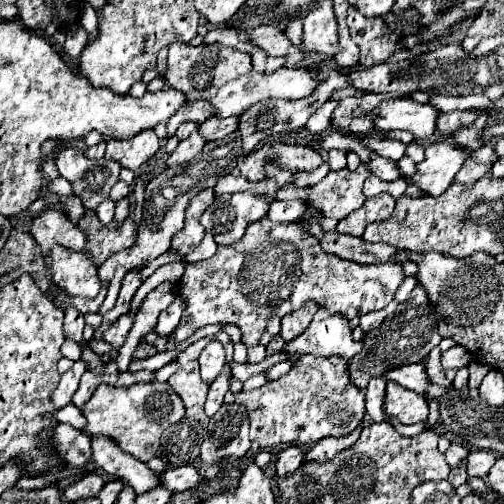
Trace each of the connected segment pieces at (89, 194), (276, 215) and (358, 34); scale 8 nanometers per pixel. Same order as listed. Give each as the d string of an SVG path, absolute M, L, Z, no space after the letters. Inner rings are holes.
M75 147L61 149L55 157L55 165L57 173L73 185L73 193L83 201L85 209L97 209L97 205L109 197L121 171L119 163L89 159Z
M275 201L275 203L269 205L267 217L273 223L289 223L289 221L301 219L303 211L305 211L303 201Z
M349 7L347 25L353 41L361 49L361 65L373 67L385 63L395 53L397 35L383 19L367 19L355 7Z

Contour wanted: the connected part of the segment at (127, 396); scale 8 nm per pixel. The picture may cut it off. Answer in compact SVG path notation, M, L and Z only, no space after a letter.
M135 383L131 387L111 387L99 385L93 397L85 403L83 415L87 425L83 427L85 435L89 437L109 437L113 439L125 453L133 455L135 459L147 463L155 457L159 449L159 441L163 431L181 421L185 415L185 405L181 397L169 387L169 383Z

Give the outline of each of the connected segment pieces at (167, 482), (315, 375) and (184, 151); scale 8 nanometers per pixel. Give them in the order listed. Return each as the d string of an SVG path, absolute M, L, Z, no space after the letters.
M183 465L183 467L177 467L177 469L165 471L165 473L161 473L161 479L163 479L163 487L167 487L173 493L181 493L181 491L193 489L199 483L205 481L205 477L193 465Z
M305 355L303 359L295 361L289 373L275 381L267 381L263 387L253 391L229 391L225 395L225 403L239 403L247 409L251 421L251 441L259 441L261 449L265 447L281 447L281 445L313 445L323 437L341 437L355 431L363 417L365 417L365 395L359 387L355 387L349 379L347 361L341 357L315 357Z
M193 131L187 139L179 141L179 145L177 145L175 153L173 153L173 155L169 155L167 165L169 165L169 167L173 167L173 165L181 165L181 163L191 161L197 153L201 153L201 149L205 147L205 143L207 143L207 141L199 135L199 131Z

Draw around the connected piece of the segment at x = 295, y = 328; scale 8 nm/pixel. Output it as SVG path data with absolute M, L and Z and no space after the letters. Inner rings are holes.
M307 303L299 311L293 311L291 315L287 315L281 321L281 337L287 343L293 341L297 335L301 335L309 327L309 323L311 323L311 319L313 319L315 313L317 313L317 303Z

